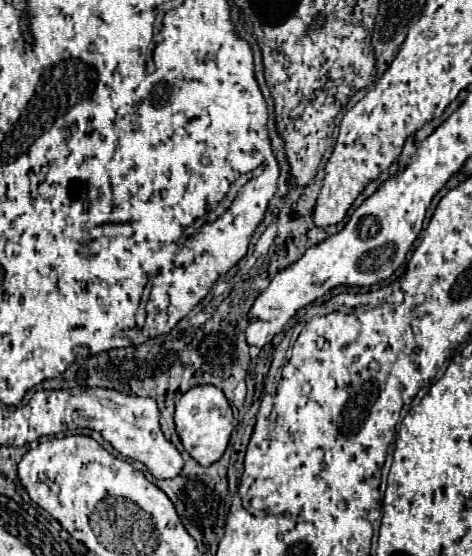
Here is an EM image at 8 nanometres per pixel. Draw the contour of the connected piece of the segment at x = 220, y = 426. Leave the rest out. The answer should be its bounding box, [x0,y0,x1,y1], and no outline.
[175,385,233,465]

